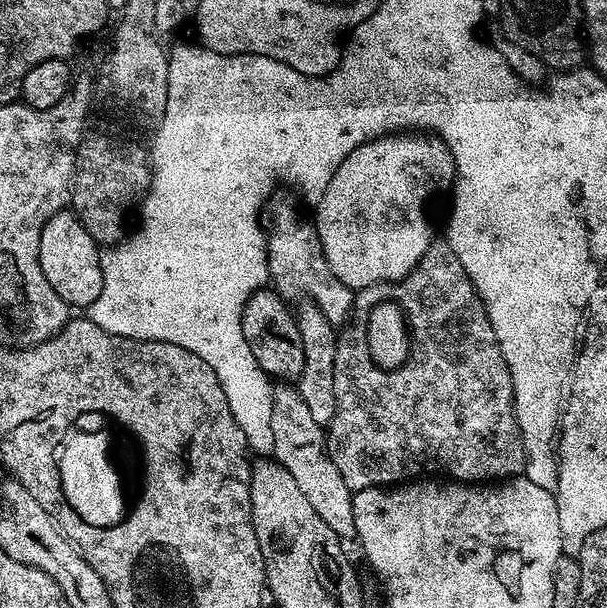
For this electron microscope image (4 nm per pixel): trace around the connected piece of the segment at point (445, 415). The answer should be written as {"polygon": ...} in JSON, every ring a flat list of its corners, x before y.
{"polygon":[[435,243,419,260,418,267,398,284,399,297,403,297,399,305,407,305,411,325,415,325,415,353,411,353,407,369,399,369,399,374,394,375,381,374,378,364,368,358,369,347,363,345,367,318,376,305,383,303,383,284,370,285,354,294,353,316,335,342,335,414,326,438,327,454,341,471,341,479,352,491,358,491,394,487,424,475,446,475,460,483,498,483,520,476,525,458,523,437,515,418,511,372,501,355,483,300,476,295,469,275,465,275,465,267,461,267,450,245]]}

